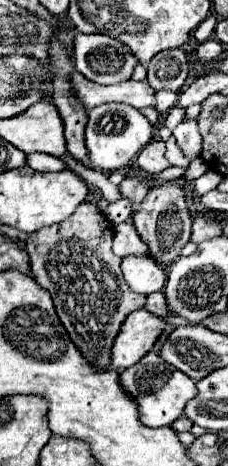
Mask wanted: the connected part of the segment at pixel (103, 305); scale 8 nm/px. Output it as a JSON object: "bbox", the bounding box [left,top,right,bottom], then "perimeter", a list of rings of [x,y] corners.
{"bbox":[27,203,145,367],"perimeter":[[[81,203],[63,223],[39,229],[27,239],[33,279],[49,291],[55,311],[73,337],[73,343],[97,367],[109,367],[109,349],[121,321],[145,305],[145,295],[133,293],[125,283],[119,269],[121,257],[113,255],[111,243],[113,225],[91,203]]]}

